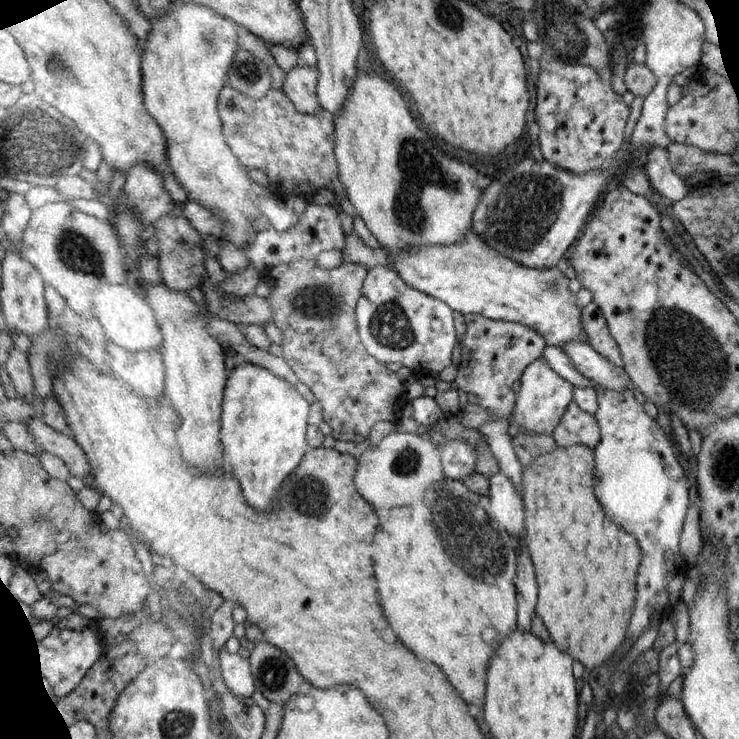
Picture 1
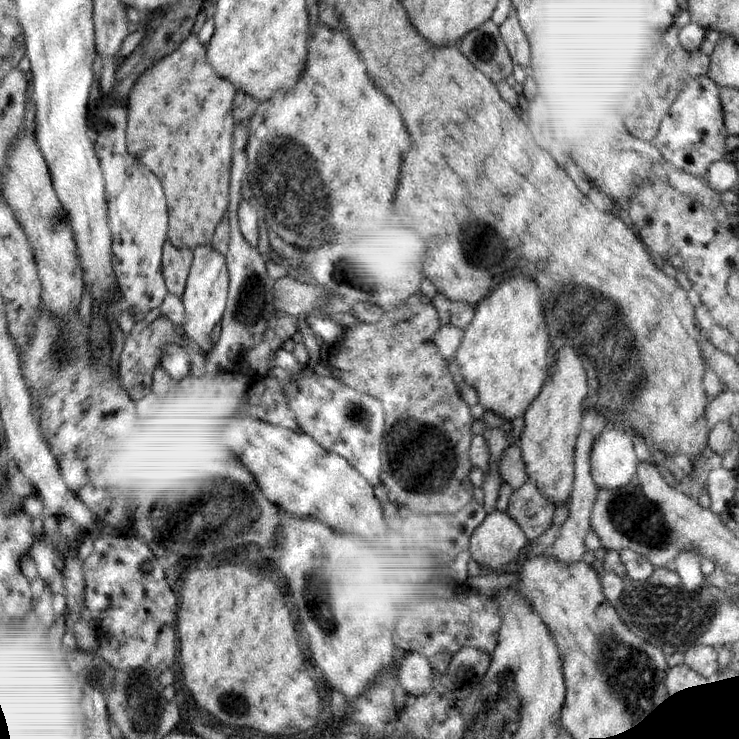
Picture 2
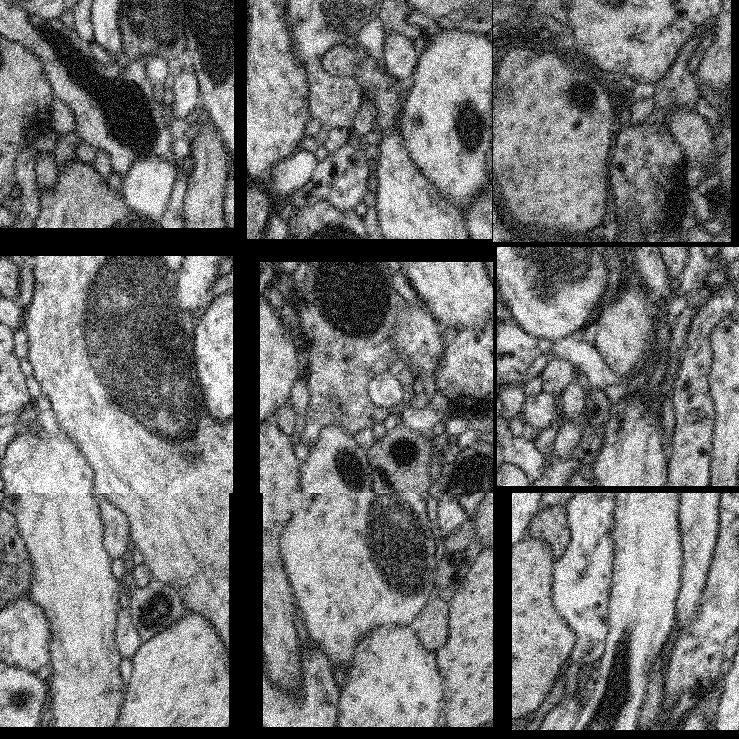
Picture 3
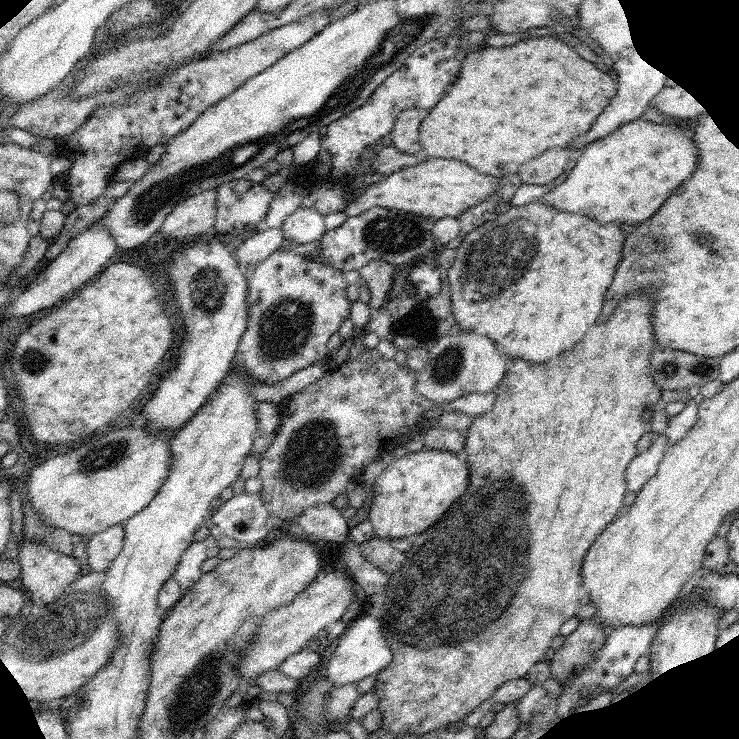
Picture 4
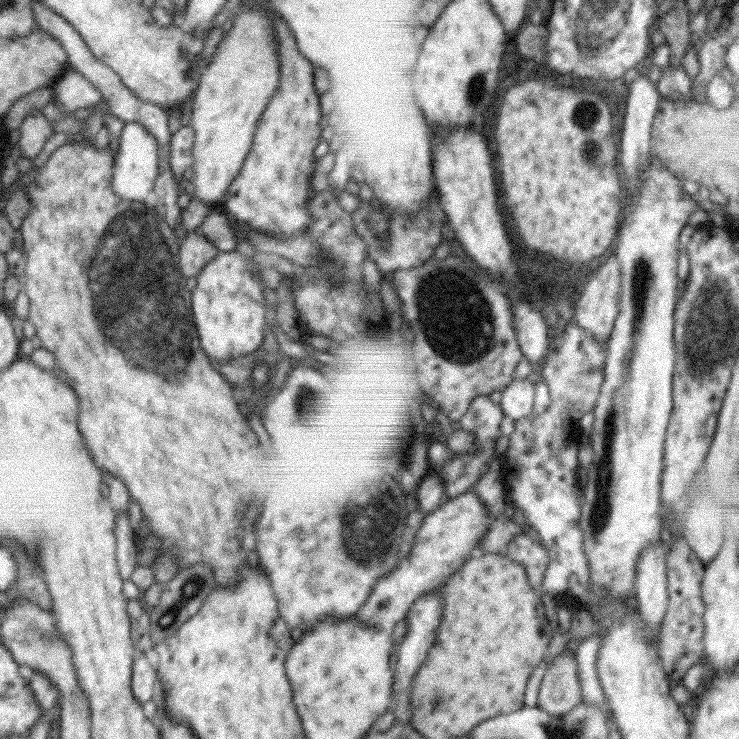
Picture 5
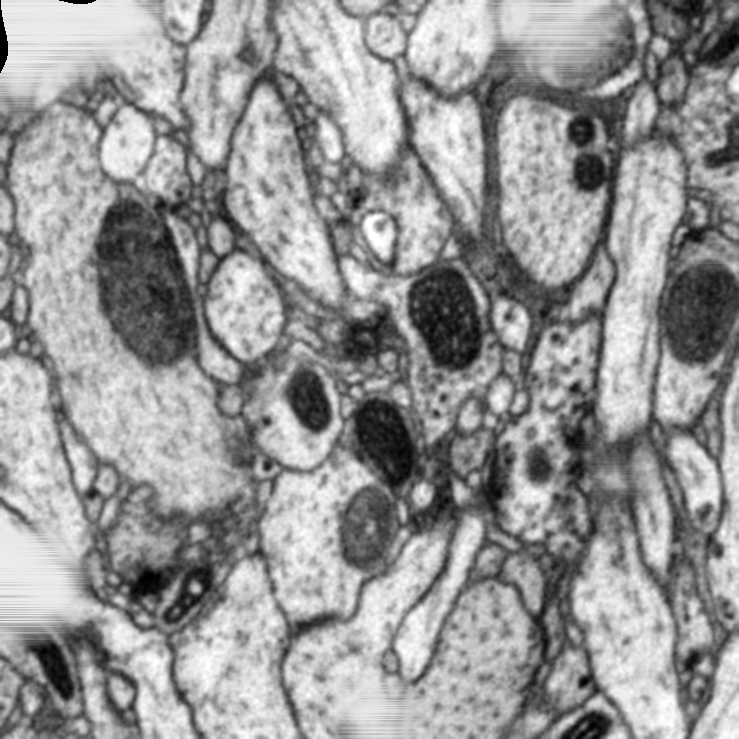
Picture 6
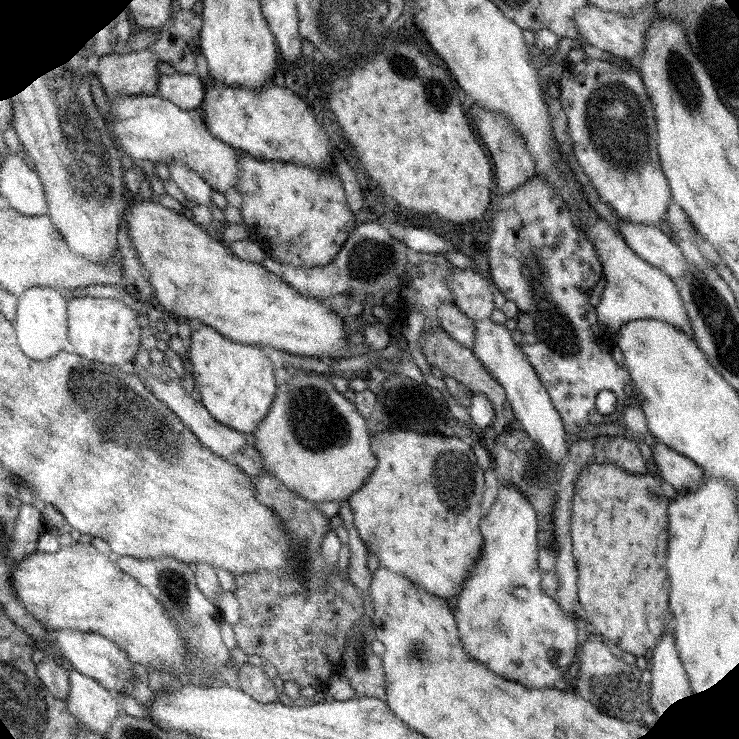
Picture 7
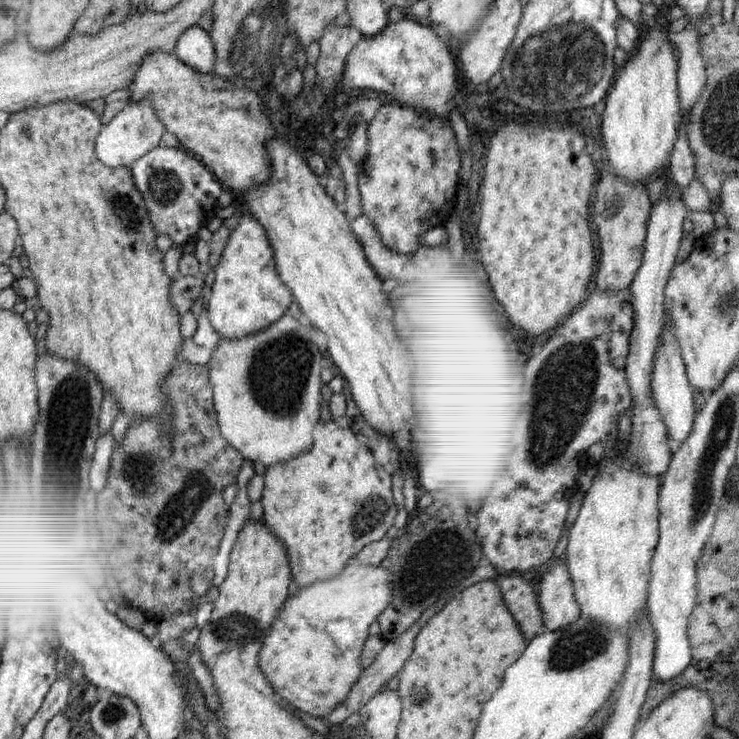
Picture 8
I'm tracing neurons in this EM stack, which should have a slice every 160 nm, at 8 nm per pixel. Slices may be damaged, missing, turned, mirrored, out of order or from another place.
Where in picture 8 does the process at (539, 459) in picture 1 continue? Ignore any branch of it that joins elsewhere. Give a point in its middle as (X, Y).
(459, 663)

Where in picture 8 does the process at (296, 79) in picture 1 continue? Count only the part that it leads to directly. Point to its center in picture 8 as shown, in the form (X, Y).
(366, 11)

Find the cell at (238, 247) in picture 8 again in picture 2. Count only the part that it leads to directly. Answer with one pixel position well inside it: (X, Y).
(502, 348)

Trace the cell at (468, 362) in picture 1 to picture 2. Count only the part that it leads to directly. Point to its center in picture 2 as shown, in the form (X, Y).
(249, 300)

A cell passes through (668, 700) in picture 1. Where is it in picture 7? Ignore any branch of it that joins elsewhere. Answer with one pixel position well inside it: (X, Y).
(680, 473)

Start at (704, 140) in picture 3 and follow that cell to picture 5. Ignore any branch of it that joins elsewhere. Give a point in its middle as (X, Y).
(673, 83)

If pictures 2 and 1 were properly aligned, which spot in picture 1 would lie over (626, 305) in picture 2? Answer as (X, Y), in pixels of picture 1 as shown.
(148, 477)

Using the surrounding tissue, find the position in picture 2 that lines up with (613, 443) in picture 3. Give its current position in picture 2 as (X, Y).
(129, 362)

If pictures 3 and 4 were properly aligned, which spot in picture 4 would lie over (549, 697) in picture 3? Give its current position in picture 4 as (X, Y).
(534, 33)

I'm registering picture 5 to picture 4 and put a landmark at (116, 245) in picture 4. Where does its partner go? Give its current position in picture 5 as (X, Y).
(630, 236)

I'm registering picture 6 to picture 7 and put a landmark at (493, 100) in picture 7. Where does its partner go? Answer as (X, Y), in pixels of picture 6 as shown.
(626, 217)

